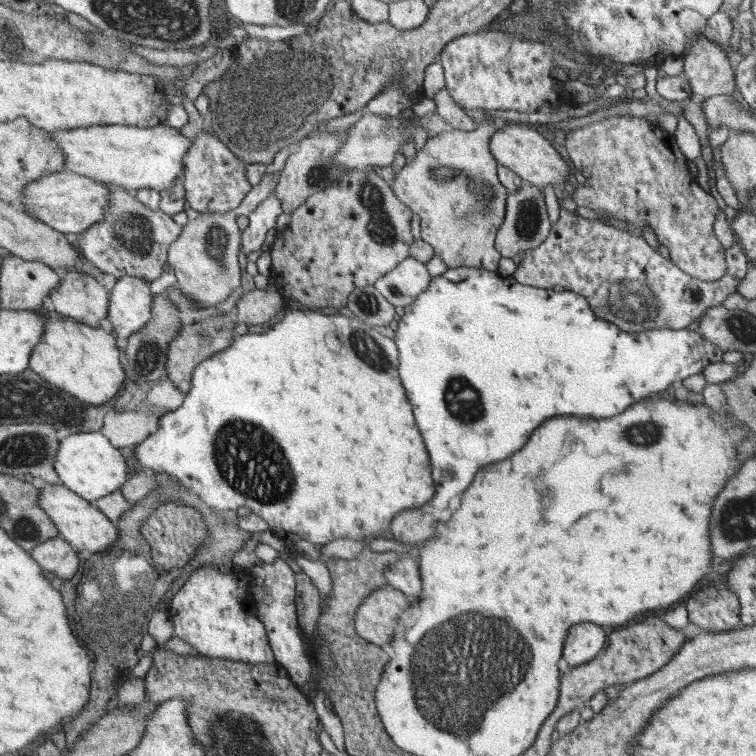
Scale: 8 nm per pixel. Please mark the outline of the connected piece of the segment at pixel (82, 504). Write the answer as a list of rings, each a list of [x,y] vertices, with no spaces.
[[[38,480],[37,484],[39,504],[54,521],[60,536],[73,544],[74,548],[78,548],[79,551],[86,548],[90,552],[102,552],[116,546],[119,539],[118,528],[97,505],[93,506],[89,501],[78,496],[78,493],[72,492],[62,484],[50,484],[42,480]]]

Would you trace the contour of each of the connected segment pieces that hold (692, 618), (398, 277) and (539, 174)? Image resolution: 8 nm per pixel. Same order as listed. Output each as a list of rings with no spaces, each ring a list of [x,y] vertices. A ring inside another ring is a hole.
[[[725,585],[710,586],[690,595],[684,602],[689,612],[689,622],[699,626],[703,632],[726,632],[742,625],[740,618],[741,606],[737,596]]]
[[[405,259],[373,286],[384,298],[396,306],[406,308],[430,287],[432,278],[422,261]]]
[[[508,121],[508,125],[493,134],[493,138],[490,139],[490,148],[502,166],[515,172],[522,181],[526,180],[540,189],[546,186],[558,186],[558,184],[566,185],[572,174],[572,166],[569,162],[552,148],[552,142],[548,142],[548,139],[542,138],[542,134],[532,130],[532,126],[528,128],[528,126],[522,126],[522,123]]]

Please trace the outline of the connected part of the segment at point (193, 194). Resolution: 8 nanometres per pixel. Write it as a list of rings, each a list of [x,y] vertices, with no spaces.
[[[198,133],[193,146],[185,156],[185,174],[182,176],[187,202],[200,212],[228,212],[238,208],[255,186],[249,183],[245,173],[247,163],[234,152],[231,144],[226,144],[216,133]]]

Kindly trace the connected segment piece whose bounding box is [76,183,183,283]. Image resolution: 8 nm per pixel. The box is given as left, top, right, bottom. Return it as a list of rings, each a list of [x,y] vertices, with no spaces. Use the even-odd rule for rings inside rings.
[[[107,184],[109,206],[105,219],[94,223],[82,232],[84,241],[78,242],[78,252],[89,263],[98,267],[100,272],[112,275],[116,279],[126,276],[142,277],[142,280],[155,281],[162,275],[162,268],[169,258],[169,247],[179,239],[183,226],[177,224],[168,213],[152,209],[144,201],[136,200],[118,184]],[[136,208],[138,208],[138,242],[136,240]]]

